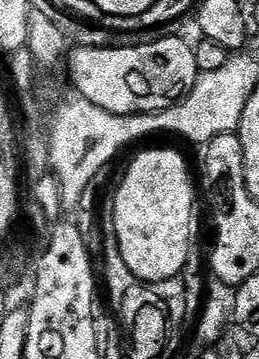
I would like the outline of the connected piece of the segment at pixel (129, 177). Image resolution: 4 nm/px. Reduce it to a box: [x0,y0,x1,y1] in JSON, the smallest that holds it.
[111,150,195,284]

